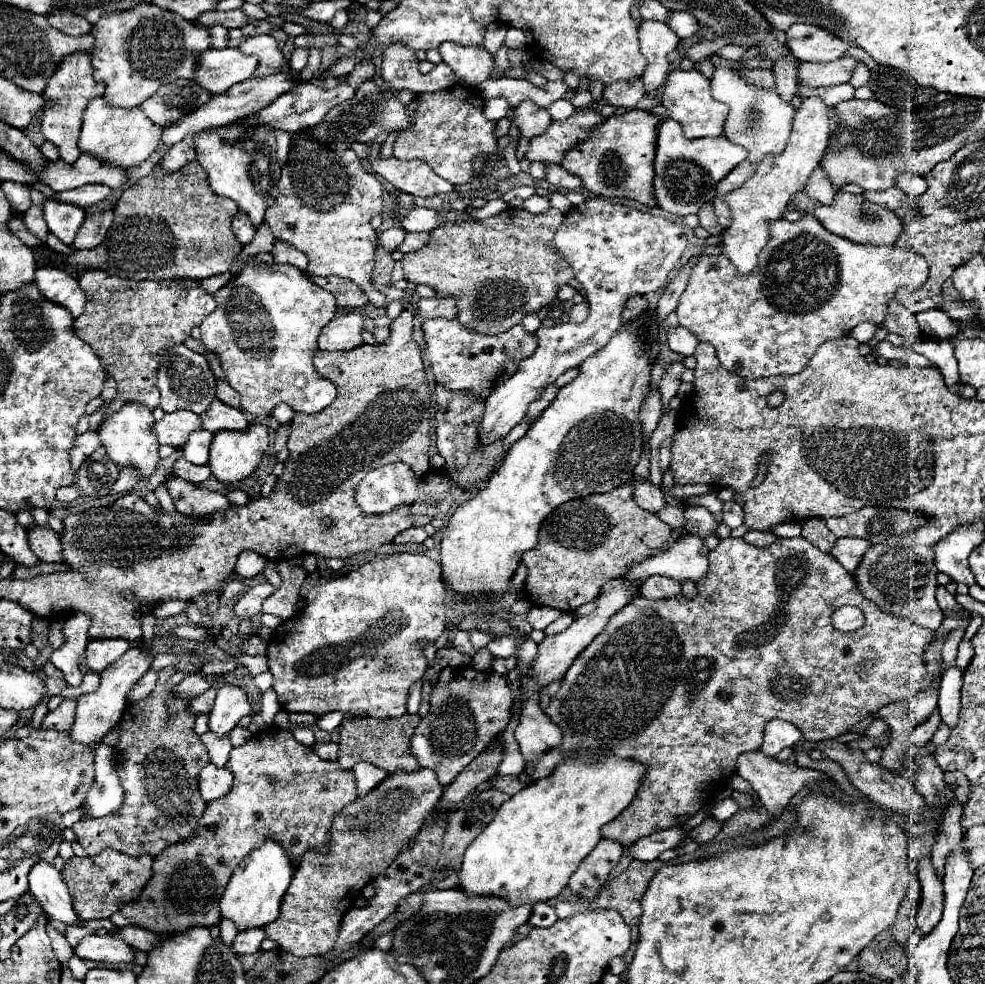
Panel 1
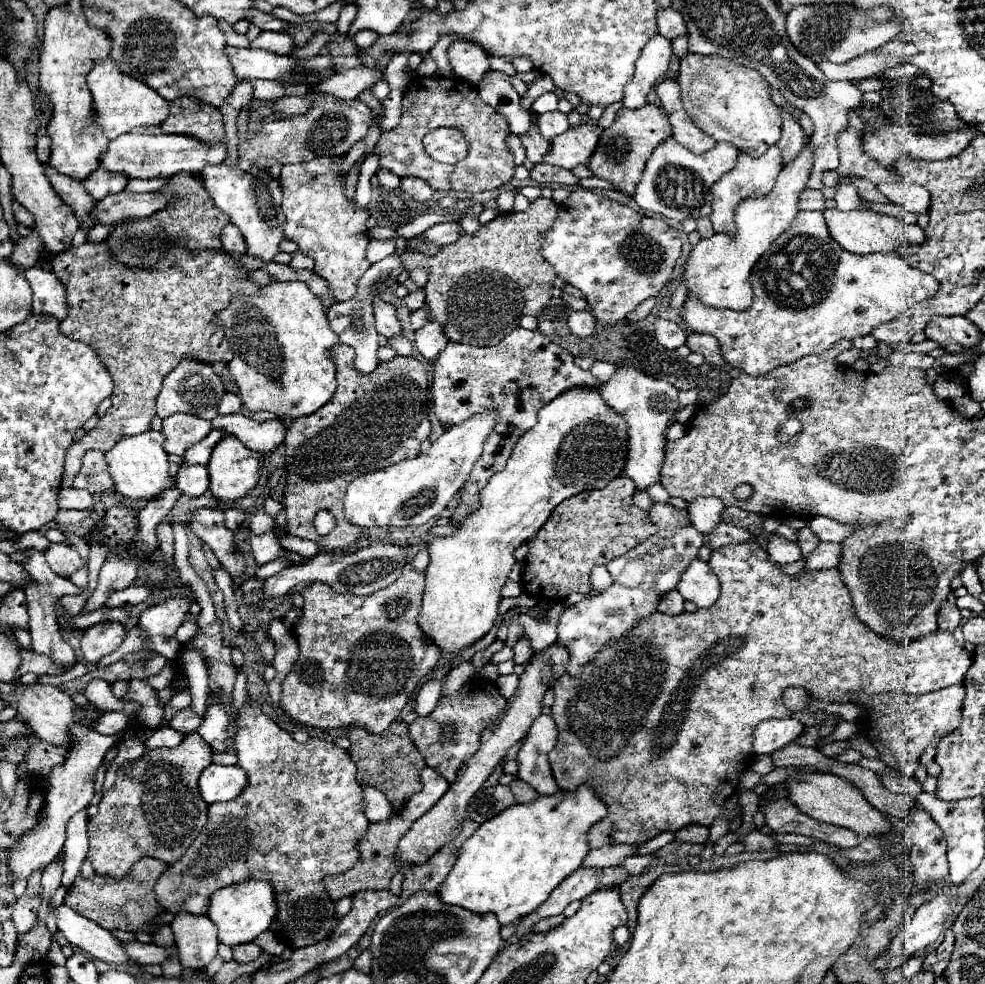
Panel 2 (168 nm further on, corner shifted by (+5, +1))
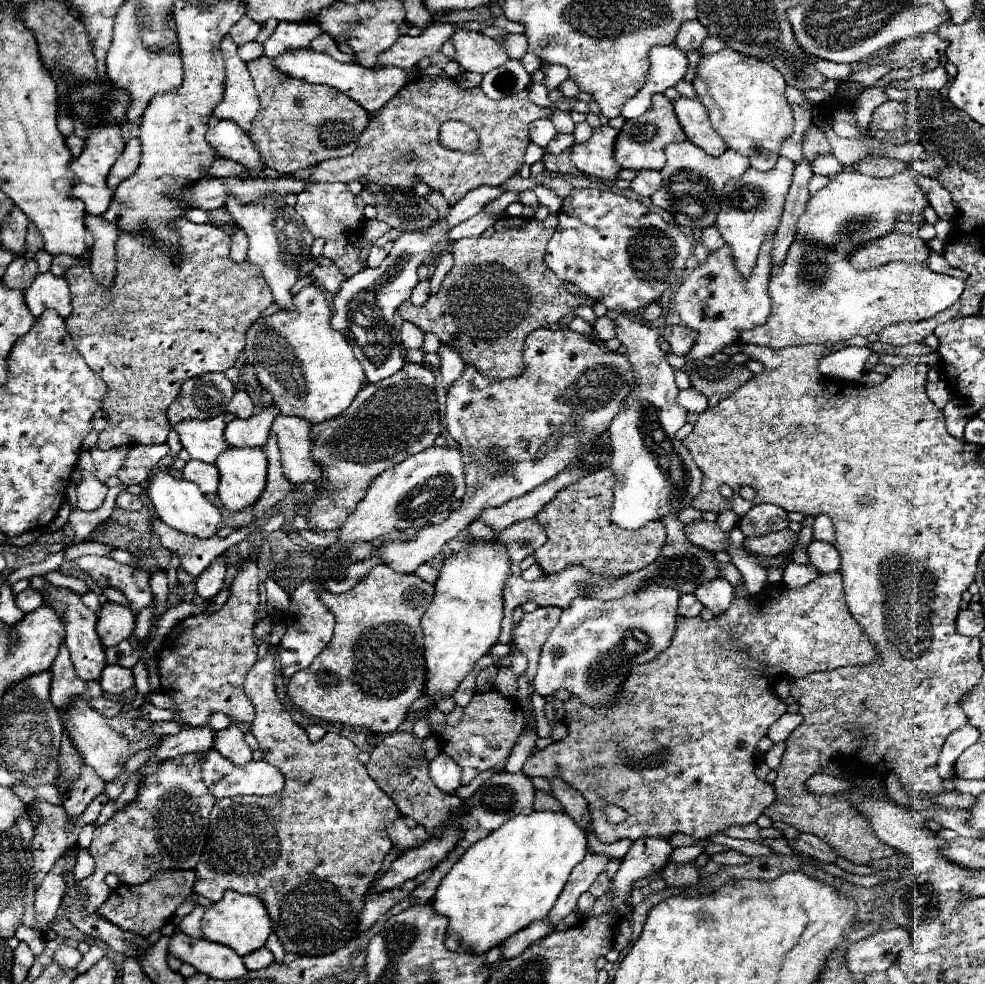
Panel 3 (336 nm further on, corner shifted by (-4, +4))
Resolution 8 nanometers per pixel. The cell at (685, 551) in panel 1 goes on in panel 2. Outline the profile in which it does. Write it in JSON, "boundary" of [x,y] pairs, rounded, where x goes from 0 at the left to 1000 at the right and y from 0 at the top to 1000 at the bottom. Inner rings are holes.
{"boundary":[[[707,568],[701,572],[696,582],[688,592],[688,601],[696,611],[703,611],[711,619],[719,619],[727,613],[731,605],[731,590],[727,588],[725,580],[719,572]]]}

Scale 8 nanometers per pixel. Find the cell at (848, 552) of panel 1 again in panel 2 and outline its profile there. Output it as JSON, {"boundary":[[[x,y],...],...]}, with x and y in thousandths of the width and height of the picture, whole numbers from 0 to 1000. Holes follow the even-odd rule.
{"boundary":[[[832,552],[820,566],[818,566],[818,574],[816,580],[824,582],[824,580],[835,580],[835,578],[845,578],[851,576],[853,572],[853,552]]]}

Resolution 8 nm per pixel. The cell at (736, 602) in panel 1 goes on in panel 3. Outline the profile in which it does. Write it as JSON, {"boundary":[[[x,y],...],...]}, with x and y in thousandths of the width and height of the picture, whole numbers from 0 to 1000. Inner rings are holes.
{"boundary":[[[852,581],[834,583],[813,598],[781,593],[771,604],[762,604],[756,593],[750,593],[738,622],[722,630],[687,626],[681,657],[665,671],[645,677],[622,715],[598,717],[580,707],[574,713],[576,750],[541,766],[533,774],[531,787],[537,791],[568,789],[586,801],[598,815],[602,846],[612,858],[630,852],[679,852],[687,846],[718,854],[740,839],[766,835],[787,813],[785,799],[766,789],[769,758],[779,748],[779,740],[799,724],[799,715],[785,703],[787,691],[793,687],[809,691],[823,683],[878,677],[888,671],[892,671],[892,663],[866,630]],[[620,817],[637,825],[632,835],[616,835],[614,821]]]}

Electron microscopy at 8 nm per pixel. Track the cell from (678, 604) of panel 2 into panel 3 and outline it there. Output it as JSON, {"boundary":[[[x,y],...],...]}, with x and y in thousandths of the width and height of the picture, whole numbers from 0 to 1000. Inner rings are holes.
{"boundary":[[[693,604],[689,608],[689,620],[687,620],[689,626],[710,626],[712,620],[714,620],[714,616],[706,608],[706,604]]]}

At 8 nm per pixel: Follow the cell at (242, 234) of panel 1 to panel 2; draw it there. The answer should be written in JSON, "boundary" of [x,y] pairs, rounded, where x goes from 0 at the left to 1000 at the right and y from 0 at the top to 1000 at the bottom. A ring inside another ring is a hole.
{"boundary":[[[231,227],[227,233],[225,233],[225,253],[229,257],[250,257],[250,247],[242,235],[240,229]]]}

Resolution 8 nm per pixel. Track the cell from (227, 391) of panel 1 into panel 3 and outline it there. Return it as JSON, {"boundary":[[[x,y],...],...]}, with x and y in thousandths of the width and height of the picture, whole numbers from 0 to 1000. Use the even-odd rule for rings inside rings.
{"boundary":[[[241,396],[237,407],[230,411],[228,417],[239,421],[241,425],[253,425],[253,423],[257,423],[257,409],[247,396]]]}

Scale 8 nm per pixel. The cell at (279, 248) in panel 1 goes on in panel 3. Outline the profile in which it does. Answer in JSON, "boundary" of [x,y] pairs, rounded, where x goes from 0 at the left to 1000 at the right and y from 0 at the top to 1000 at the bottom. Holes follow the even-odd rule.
{"boundary":[[[322,268],[322,270],[316,274],[316,280],[320,283],[320,287],[324,287],[324,289],[326,289],[330,295],[334,295],[334,297],[342,297],[344,289],[350,285],[348,278],[346,278],[346,274],[344,274],[340,268],[336,268],[336,270],[326,270],[326,268]]]}

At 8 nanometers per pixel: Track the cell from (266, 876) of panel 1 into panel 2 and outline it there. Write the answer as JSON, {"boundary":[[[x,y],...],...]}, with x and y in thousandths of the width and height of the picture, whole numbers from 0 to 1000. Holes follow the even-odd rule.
{"boundary":[[[248,895],[244,899],[234,899],[217,905],[209,930],[221,942],[221,956],[238,962],[244,958],[254,958],[266,946],[274,944],[278,928],[280,928],[280,914],[276,899],[272,895]]]}

